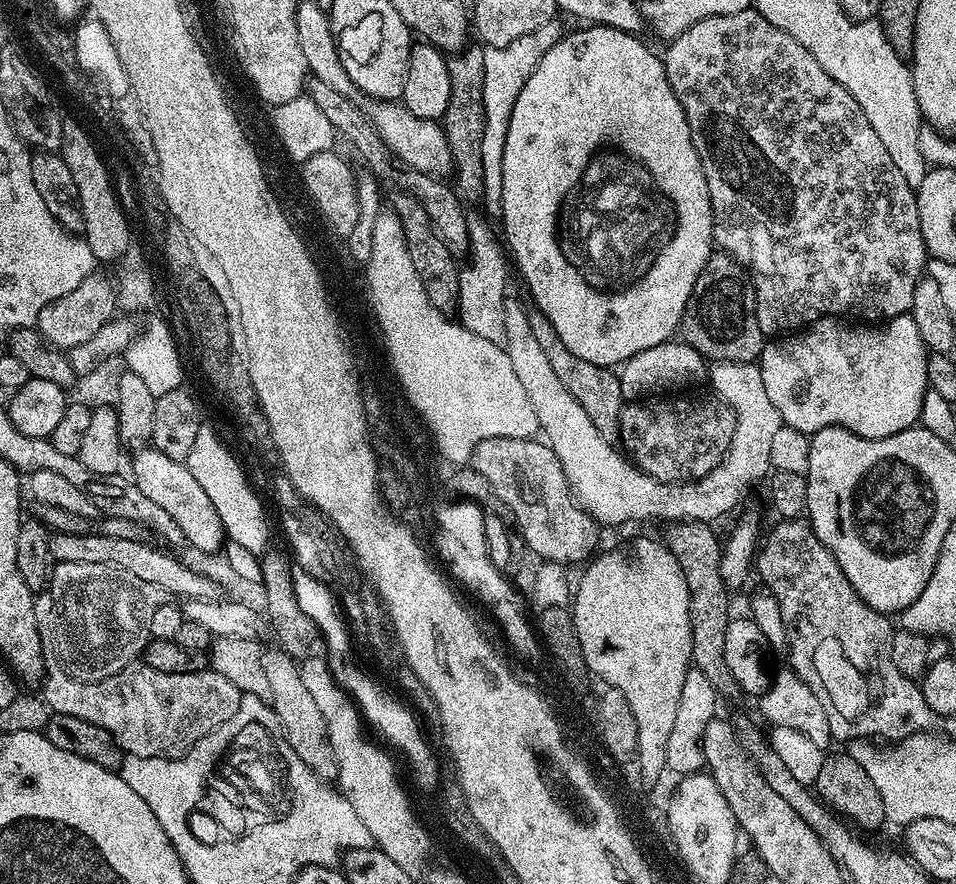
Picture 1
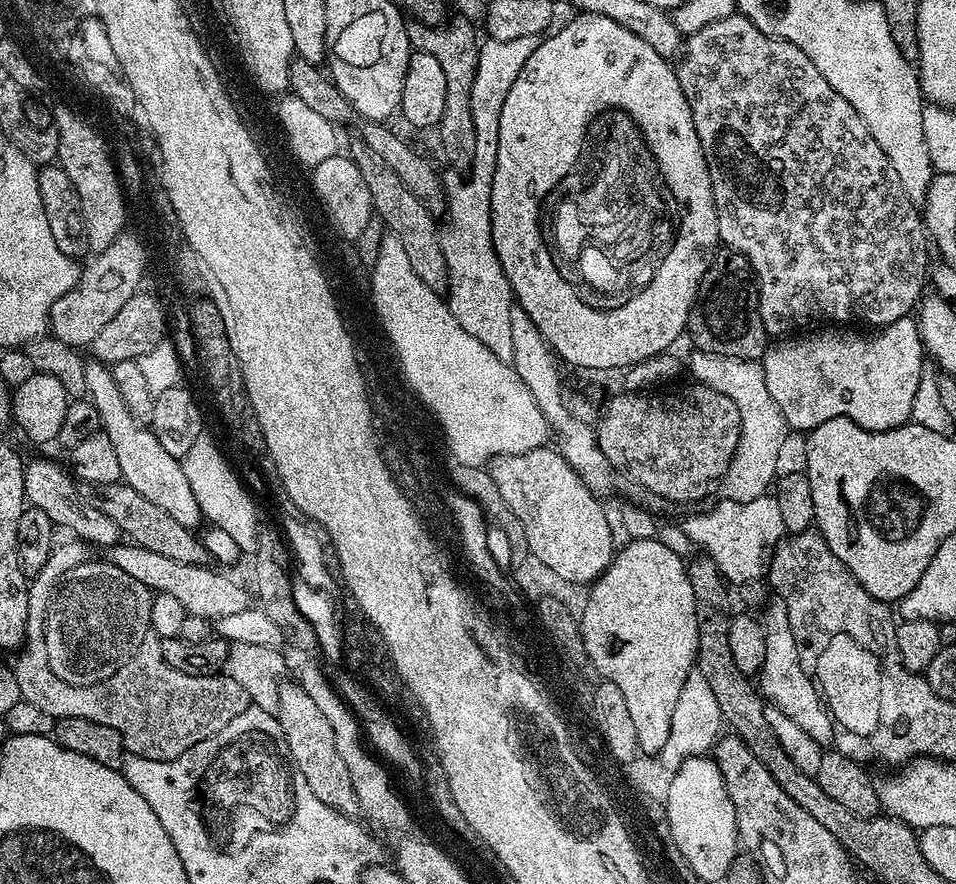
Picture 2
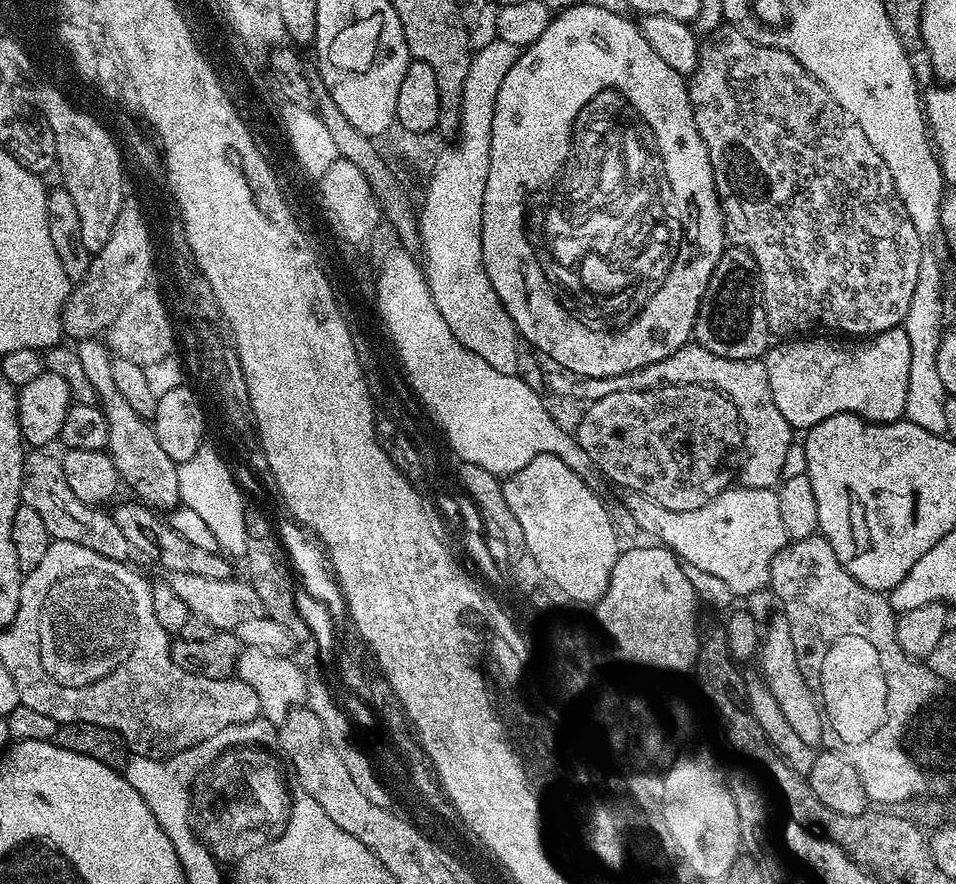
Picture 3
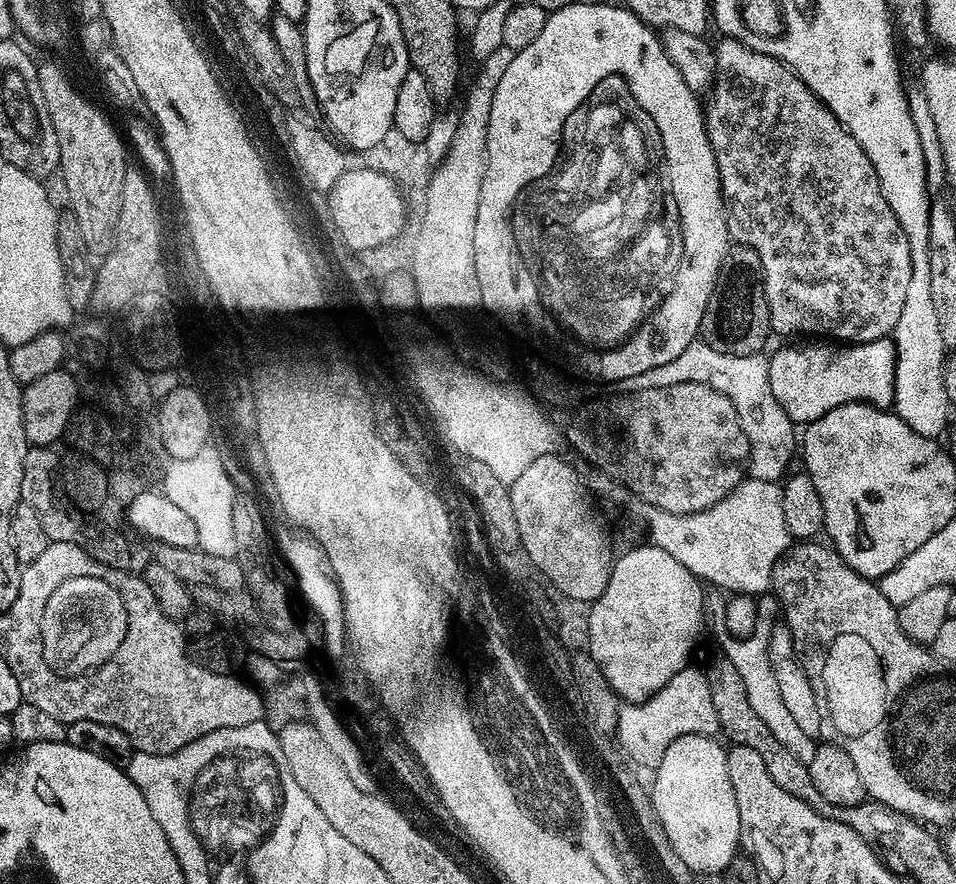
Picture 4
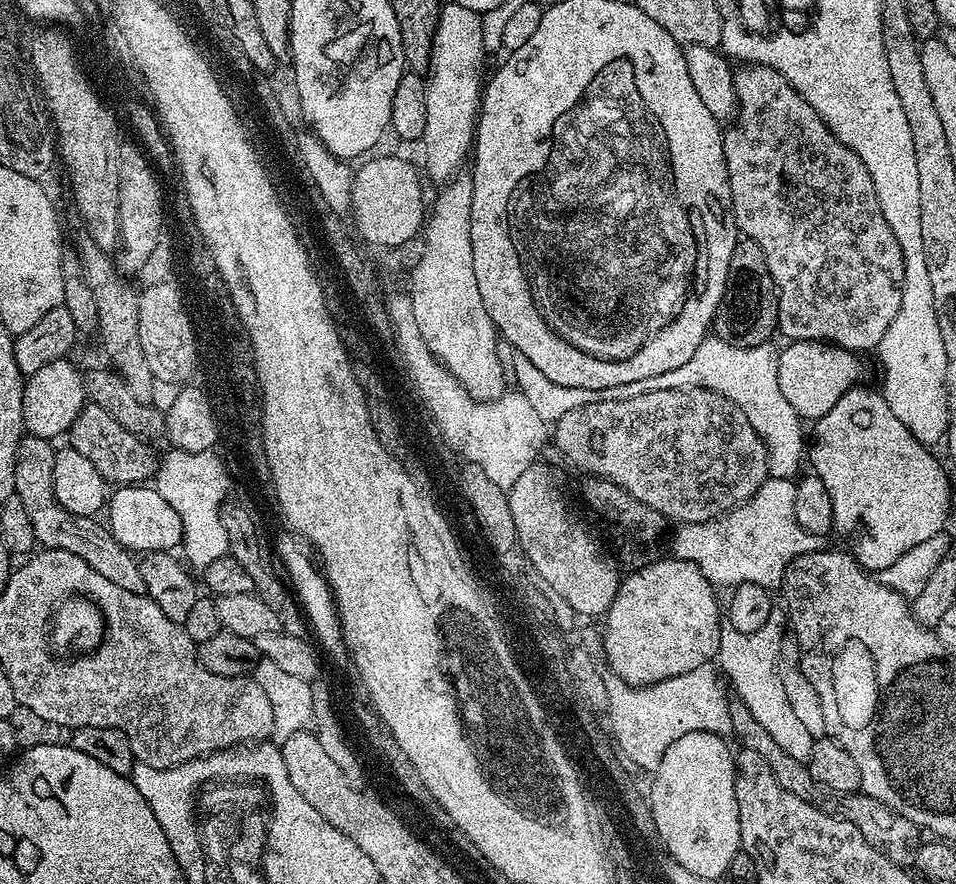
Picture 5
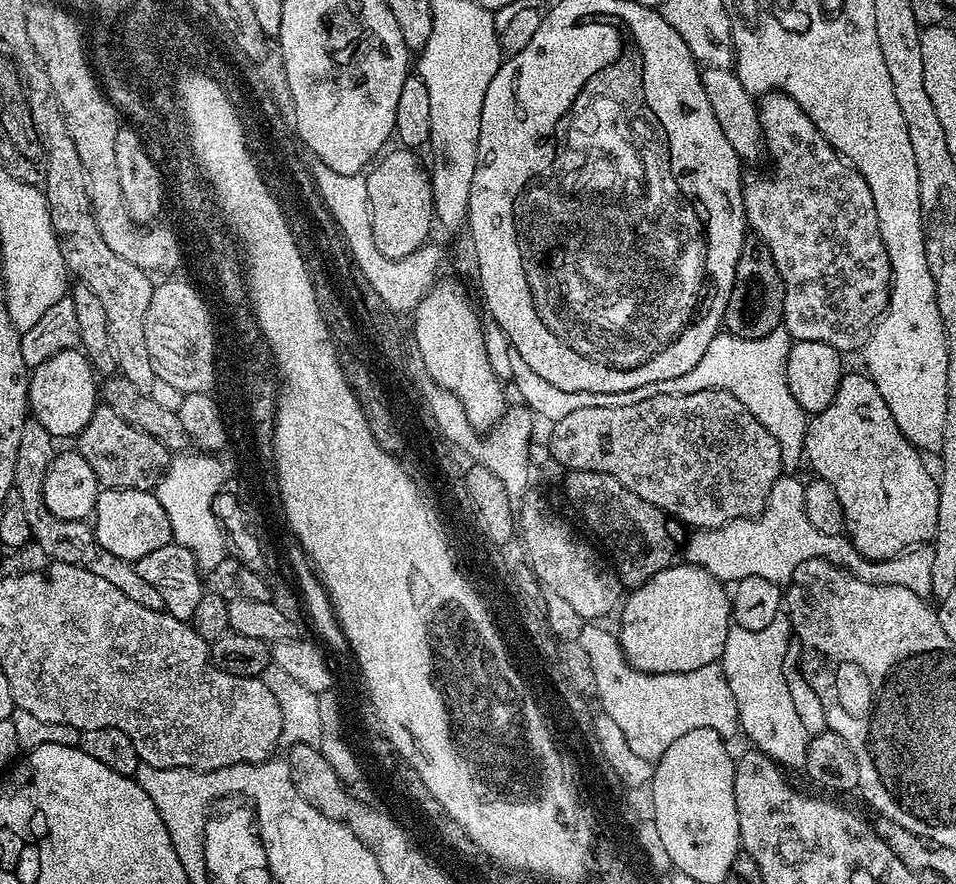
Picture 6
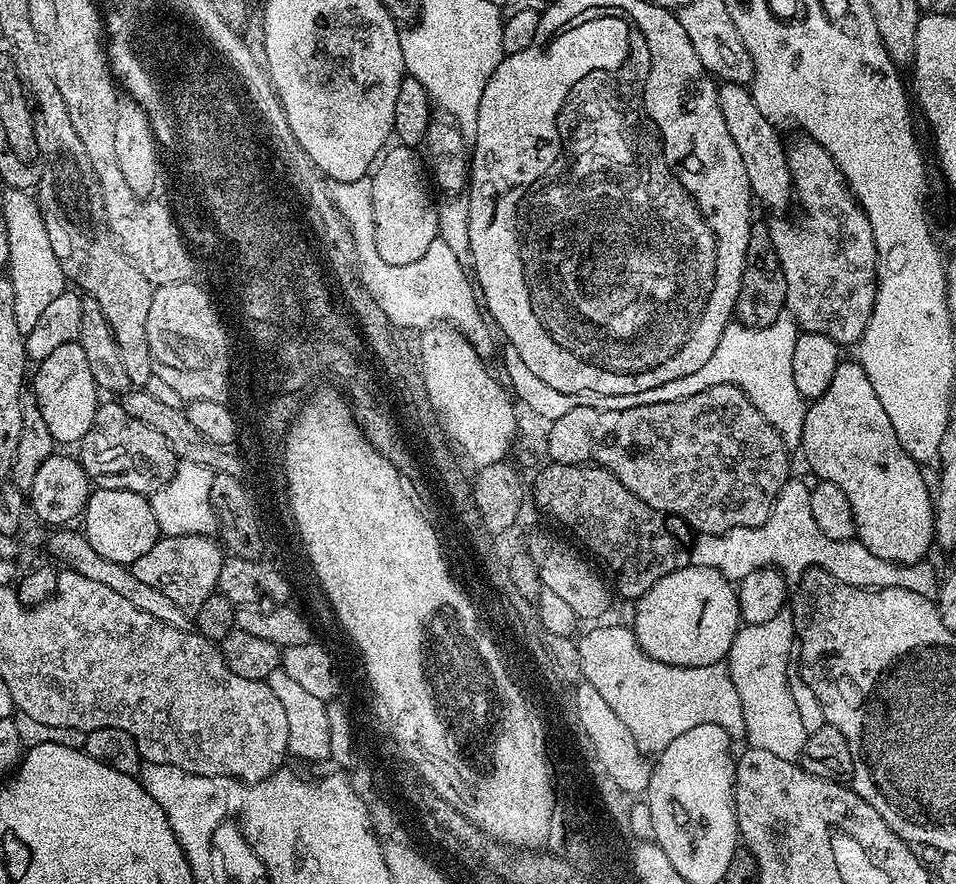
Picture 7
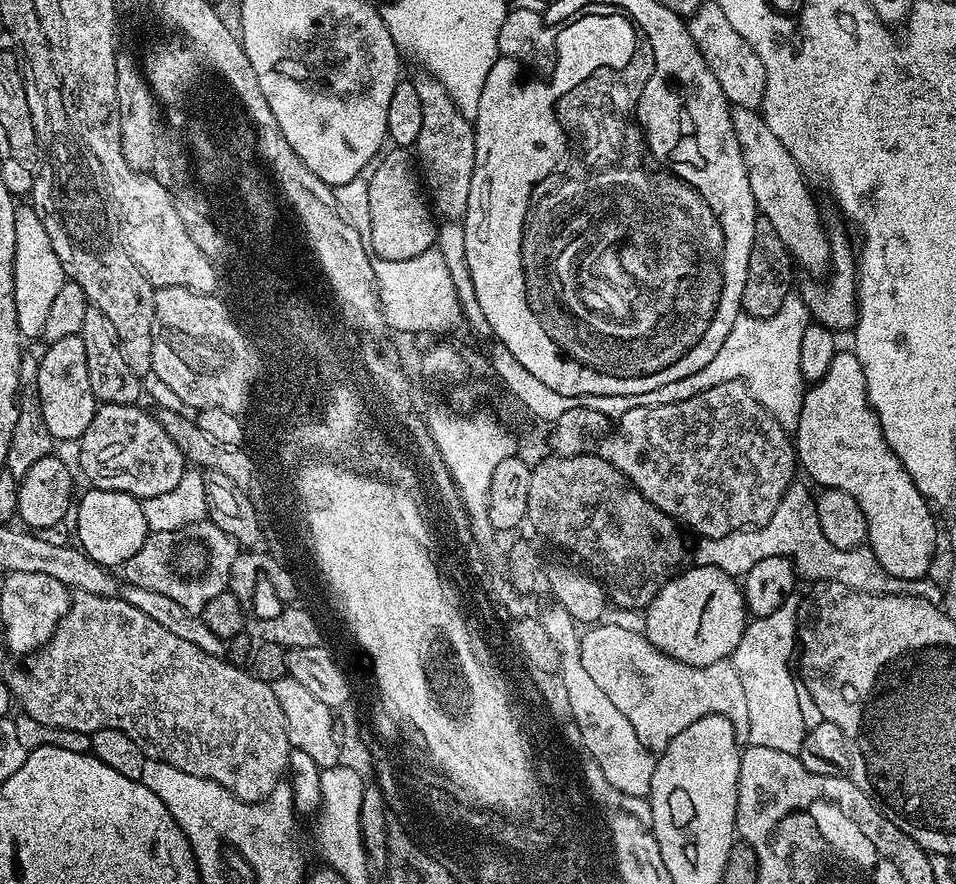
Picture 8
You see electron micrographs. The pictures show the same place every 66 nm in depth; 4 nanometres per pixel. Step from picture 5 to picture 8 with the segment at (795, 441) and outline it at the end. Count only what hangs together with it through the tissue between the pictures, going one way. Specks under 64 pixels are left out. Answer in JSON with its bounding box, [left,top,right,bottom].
[634,299,802,430]

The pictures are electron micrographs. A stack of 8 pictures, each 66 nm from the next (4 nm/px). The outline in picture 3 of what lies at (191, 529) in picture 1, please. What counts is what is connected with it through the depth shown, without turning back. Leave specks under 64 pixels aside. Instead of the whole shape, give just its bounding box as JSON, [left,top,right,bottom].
[75,337,179,510]

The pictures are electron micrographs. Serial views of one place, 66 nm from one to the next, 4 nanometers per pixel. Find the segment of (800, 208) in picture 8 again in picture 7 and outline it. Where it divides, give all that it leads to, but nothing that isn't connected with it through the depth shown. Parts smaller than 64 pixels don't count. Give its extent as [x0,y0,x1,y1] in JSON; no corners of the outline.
[718,83,794,208]

